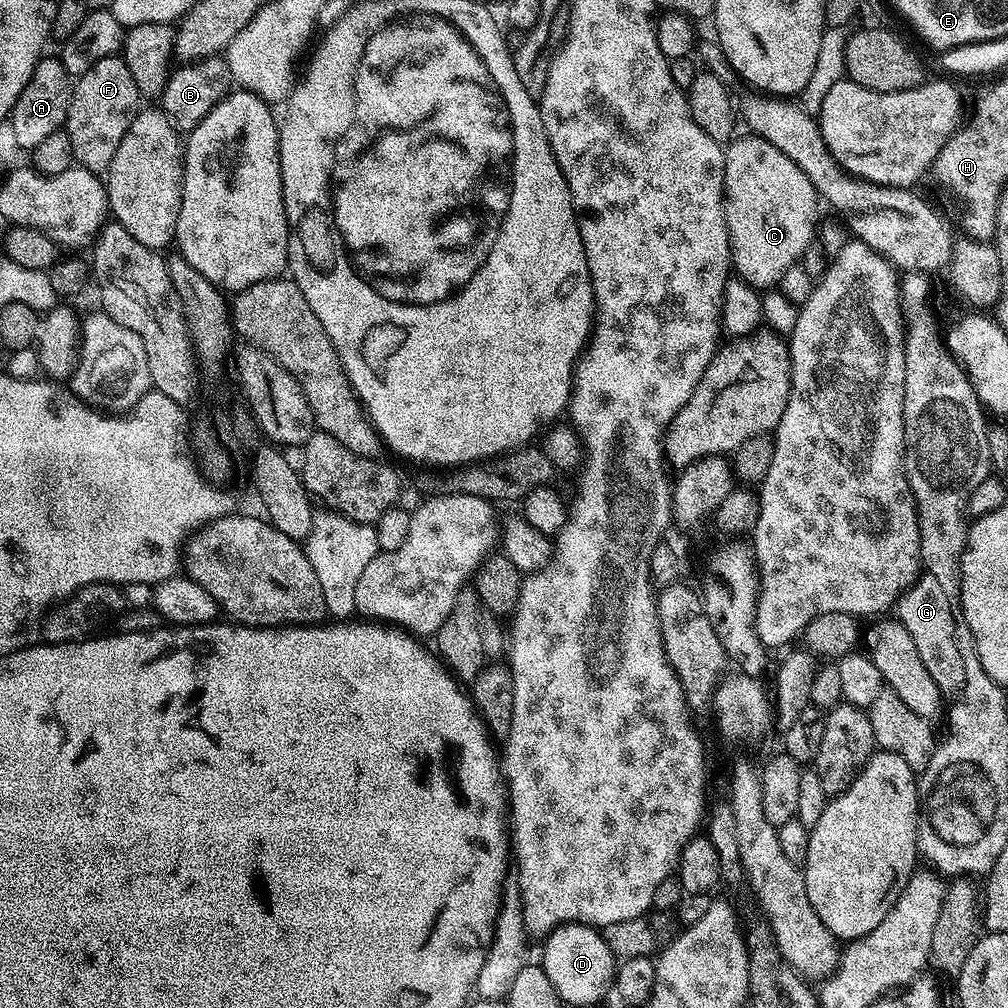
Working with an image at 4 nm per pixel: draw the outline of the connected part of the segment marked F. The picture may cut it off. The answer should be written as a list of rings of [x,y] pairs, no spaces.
[[[123,55],[102,58],[102,62],[94,62],[86,74],[75,77],[66,125],[73,161],[91,172],[107,173],[118,150],[118,142],[122,142],[126,130],[130,130],[130,122],[134,122],[141,107],[140,91],[134,86],[134,77],[130,75],[130,66],[126,66]]]

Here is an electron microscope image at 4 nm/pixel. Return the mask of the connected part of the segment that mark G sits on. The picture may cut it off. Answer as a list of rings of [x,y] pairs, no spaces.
[[[921,574],[900,593],[894,605],[895,619],[906,626],[910,638],[914,638],[914,646],[926,665],[930,678],[934,678],[934,686],[945,697],[955,697],[966,682],[966,665],[962,662],[962,653],[958,651],[958,638],[954,634],[958,616],[954,611],[954,602],[946,598],[939,583],[932,576]]]

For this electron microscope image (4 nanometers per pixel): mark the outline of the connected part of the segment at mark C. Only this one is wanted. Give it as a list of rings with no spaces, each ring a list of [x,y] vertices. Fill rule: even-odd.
[[[755,134],[747,135],[748,136],[742,137],[741,140],[739,140],[739,138],[733,139],[731,143],[724,148],[724,217],[726,218],[726,226],[728,227],[728,247],[732,249],[730,262],[734,267],[735,273],[741,279],[744,279],[747,284],[751,284],[753,288],[764,290],[769,286],[779,285],[776,283],[778,283],[795,264],[797,267],[797,265],[801,263],[806,246],[810,246],[810,242],[817,235],[818,219],[816,220],[816,202],[818,203],[818,195],[806,174],[804,174],[790,158],[786,158],[786,154],[782,154],[782,150],[778,150],[778,146],[766,142],[762,137]]]

